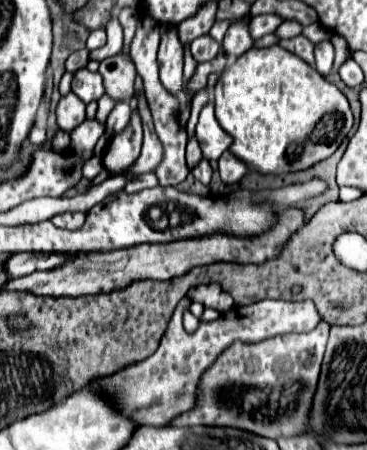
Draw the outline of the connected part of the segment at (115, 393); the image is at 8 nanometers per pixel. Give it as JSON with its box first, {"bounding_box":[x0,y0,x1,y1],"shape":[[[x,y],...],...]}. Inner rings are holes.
{"bounding_box":[97,299,319,425],"shape":[[[263,299],[249,307],[233,307],[231,311],[221,313],[215,321],[201,321],[199,329],[189,335],[181,325],[179,311],[175,311],[159,349],[151,357],[133,363],[111,377],[103,377],[97,383],[103,387],[103,391],[107,391],[107,395],[111,395],[111,399],[115,399],[115,405],[125,415],[139,419],[141,425],[167,425],[197,405],[201,375],[215,363],[221,351],[231,347],[231,343],[259,343],[261,339],[277,333],[307,333],[319,321],[319,313],[311,301],[291,303]]]}

